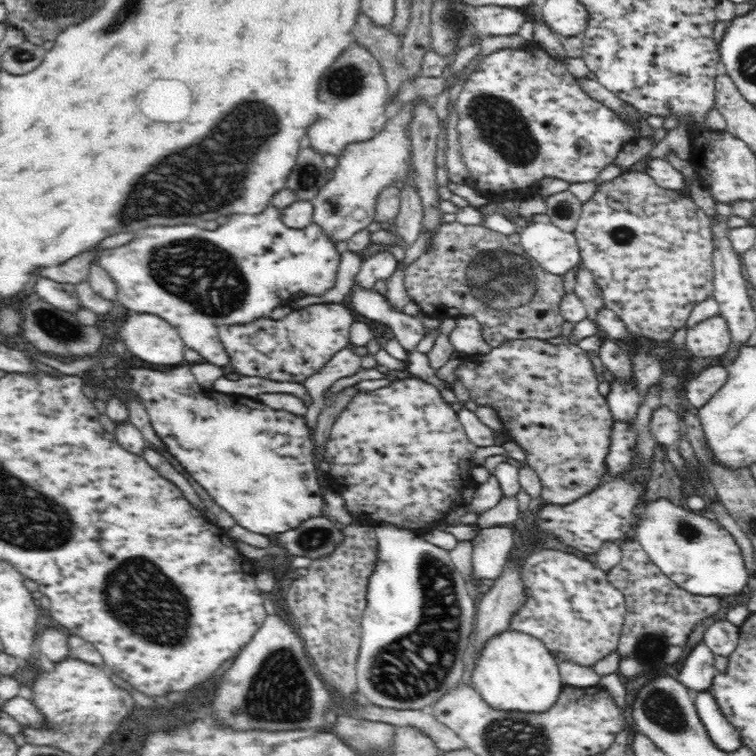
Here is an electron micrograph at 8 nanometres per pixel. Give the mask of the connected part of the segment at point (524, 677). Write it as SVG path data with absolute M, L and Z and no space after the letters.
M504 630L484 644L472 670L472 687L496 709L518 709L520 712L550 710L558 700L563 684L559 661L540 638L518 630Z

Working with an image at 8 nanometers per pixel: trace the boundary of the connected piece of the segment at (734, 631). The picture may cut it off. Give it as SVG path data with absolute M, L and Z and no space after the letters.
M728 620L713 621L712 626L706 629L703 641L717 656L729 658L737 649L740 641L741 627Z

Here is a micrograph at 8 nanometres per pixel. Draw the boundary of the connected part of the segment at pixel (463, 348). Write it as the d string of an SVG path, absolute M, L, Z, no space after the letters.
M462 315L456 330L450 333L449 341L460 353L484 356L492 352L492 347L483 341L482 333L481 324L474 316Z

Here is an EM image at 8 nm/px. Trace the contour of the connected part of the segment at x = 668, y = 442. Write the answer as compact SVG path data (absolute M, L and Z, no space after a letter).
M658 406L651 414L651 436L658 445L676 447L681 434L680 416L670 406Z

